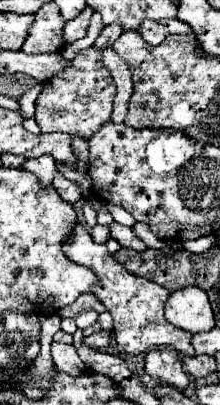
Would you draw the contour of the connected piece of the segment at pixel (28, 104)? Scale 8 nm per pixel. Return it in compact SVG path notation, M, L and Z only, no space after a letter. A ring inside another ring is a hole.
M36 83L30 91L26 91L26 93L22 95L22 99L18 101L18 103L20 103L20 113L22 113L22 117L32 117L32 115L34 115L34 103L36 103L36 99L38 99L38 95L40 95L42 89L44 89L44 85L42 85L42 83Z

